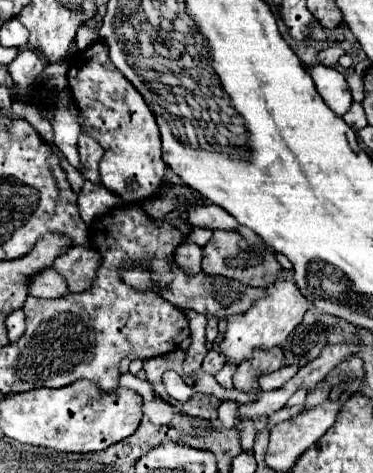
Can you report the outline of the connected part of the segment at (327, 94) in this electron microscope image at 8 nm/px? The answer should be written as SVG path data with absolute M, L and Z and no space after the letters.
M317 64L311 68L311 78L317 86L317 92L325 100L325 104L337 116L343 116L349 110L349 106L353 104L351 90L349 90L345 76L341 72L337 72L335 68L327 68L327 66Z

